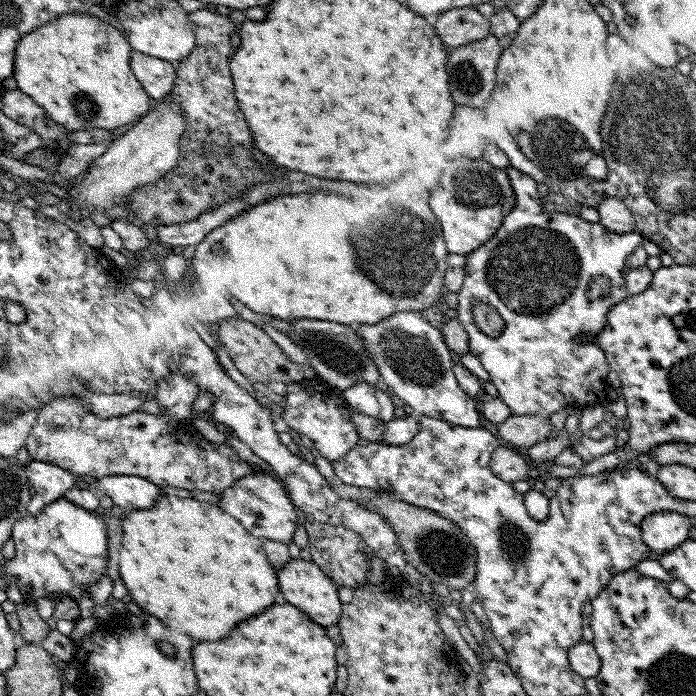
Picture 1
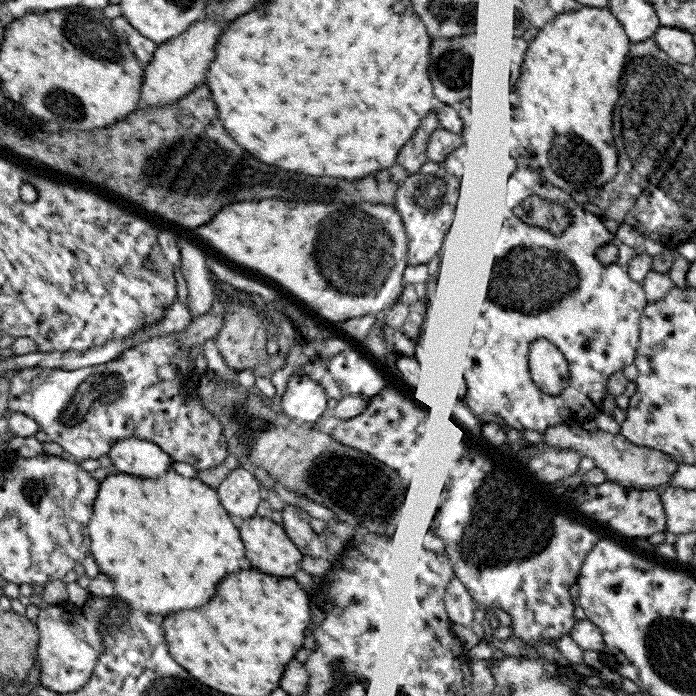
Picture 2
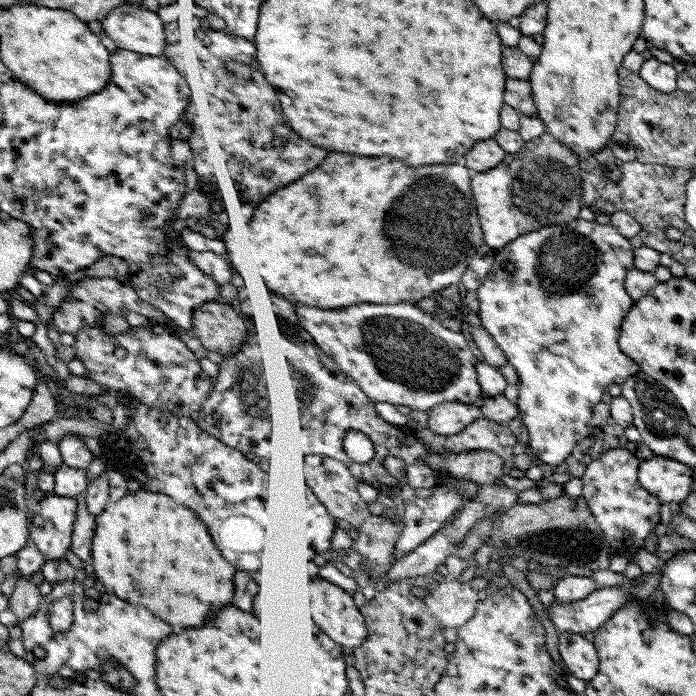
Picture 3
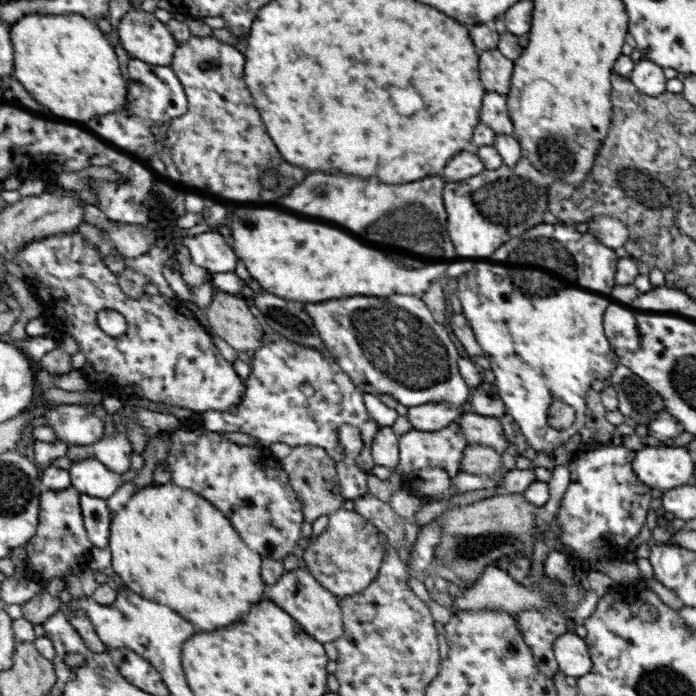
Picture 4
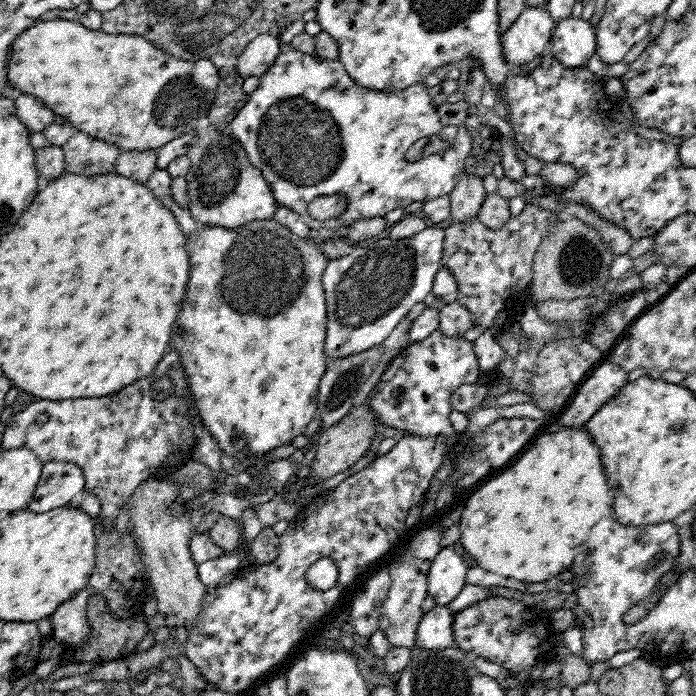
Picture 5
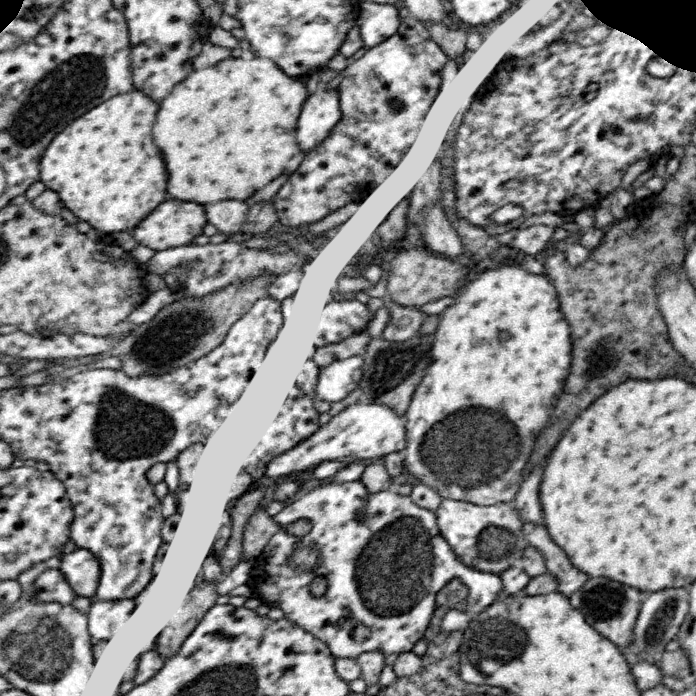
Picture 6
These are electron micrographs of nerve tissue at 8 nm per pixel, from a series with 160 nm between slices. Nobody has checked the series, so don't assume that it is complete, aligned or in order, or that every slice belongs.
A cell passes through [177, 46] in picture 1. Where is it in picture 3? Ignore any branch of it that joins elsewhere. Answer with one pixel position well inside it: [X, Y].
[137, 30]

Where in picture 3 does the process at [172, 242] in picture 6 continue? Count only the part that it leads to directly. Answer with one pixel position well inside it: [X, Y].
[325, 603]

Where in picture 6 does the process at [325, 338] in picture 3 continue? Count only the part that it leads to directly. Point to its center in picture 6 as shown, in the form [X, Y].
[363, 430]

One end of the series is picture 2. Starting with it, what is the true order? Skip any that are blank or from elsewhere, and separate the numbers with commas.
2, 6, 1, 5, 4, 3

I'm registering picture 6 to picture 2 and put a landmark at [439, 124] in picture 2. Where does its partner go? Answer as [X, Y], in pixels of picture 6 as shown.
[557, 562]

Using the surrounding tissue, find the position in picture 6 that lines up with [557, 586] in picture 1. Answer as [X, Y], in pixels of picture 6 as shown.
[72, 456]

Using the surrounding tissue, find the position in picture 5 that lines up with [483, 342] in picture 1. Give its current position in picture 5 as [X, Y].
[370, 209]

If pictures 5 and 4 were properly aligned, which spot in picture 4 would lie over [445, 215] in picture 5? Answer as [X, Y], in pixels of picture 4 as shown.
[482, 412]

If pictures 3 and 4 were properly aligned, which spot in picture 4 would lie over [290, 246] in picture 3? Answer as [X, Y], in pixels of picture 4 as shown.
[289, 231]

